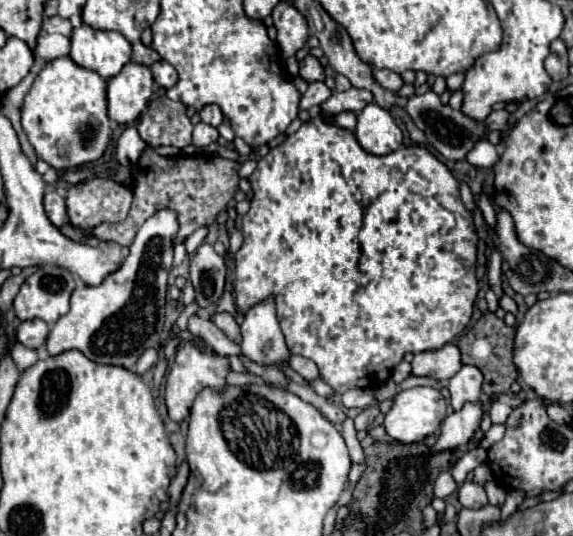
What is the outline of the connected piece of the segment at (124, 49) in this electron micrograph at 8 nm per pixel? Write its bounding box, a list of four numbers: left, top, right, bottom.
[70,23,132,79]

